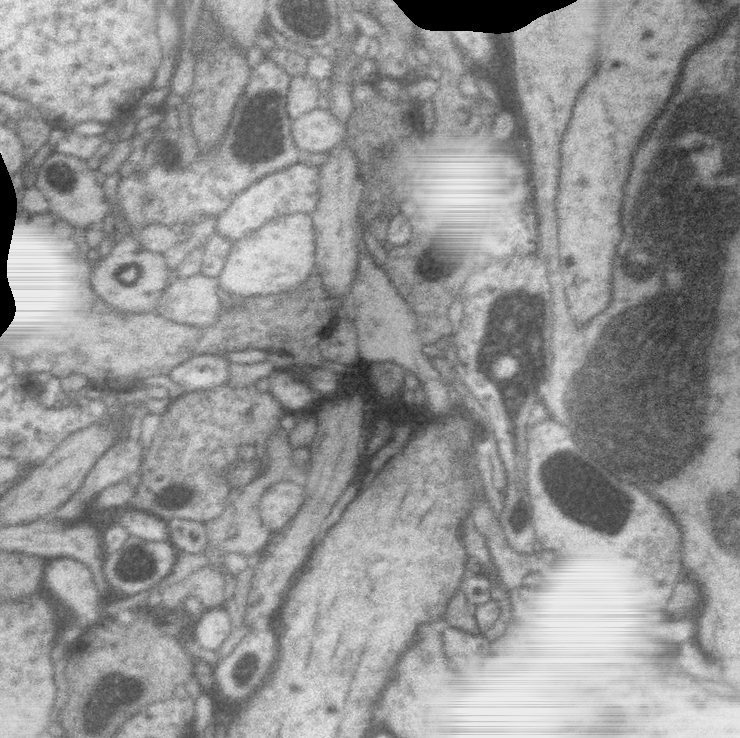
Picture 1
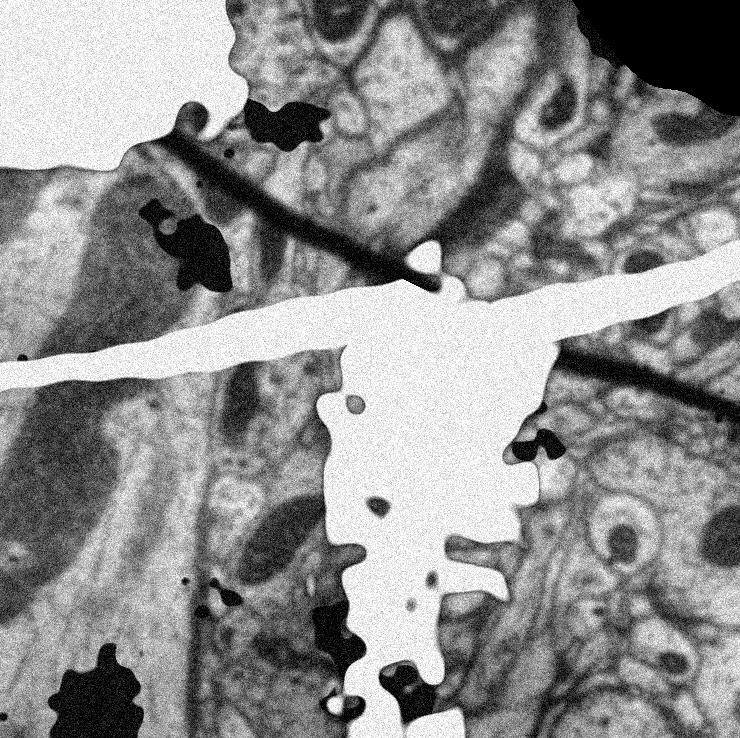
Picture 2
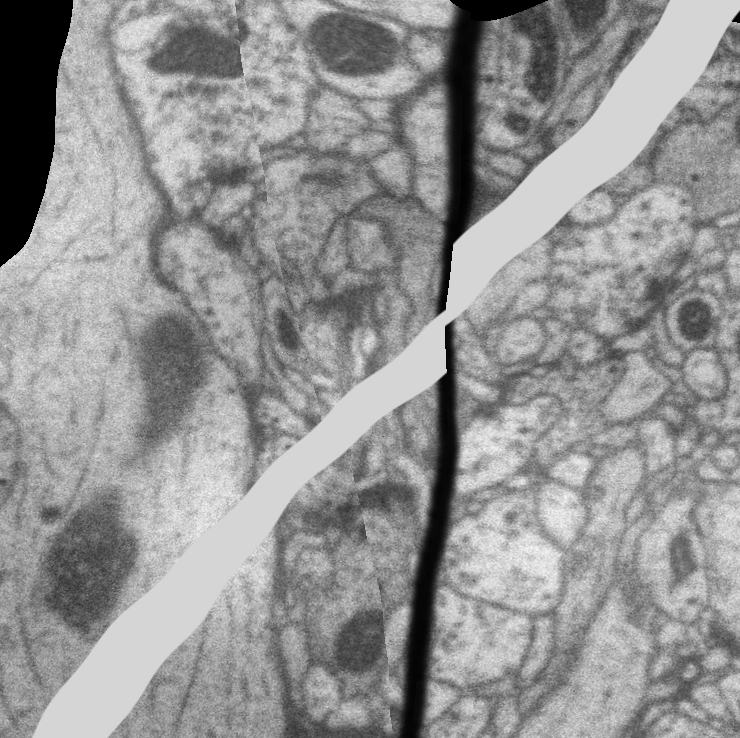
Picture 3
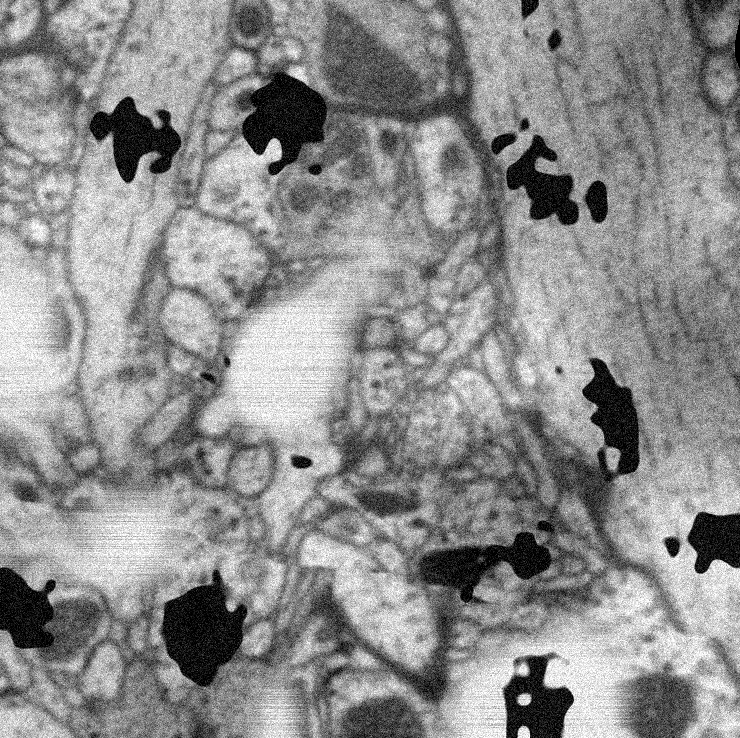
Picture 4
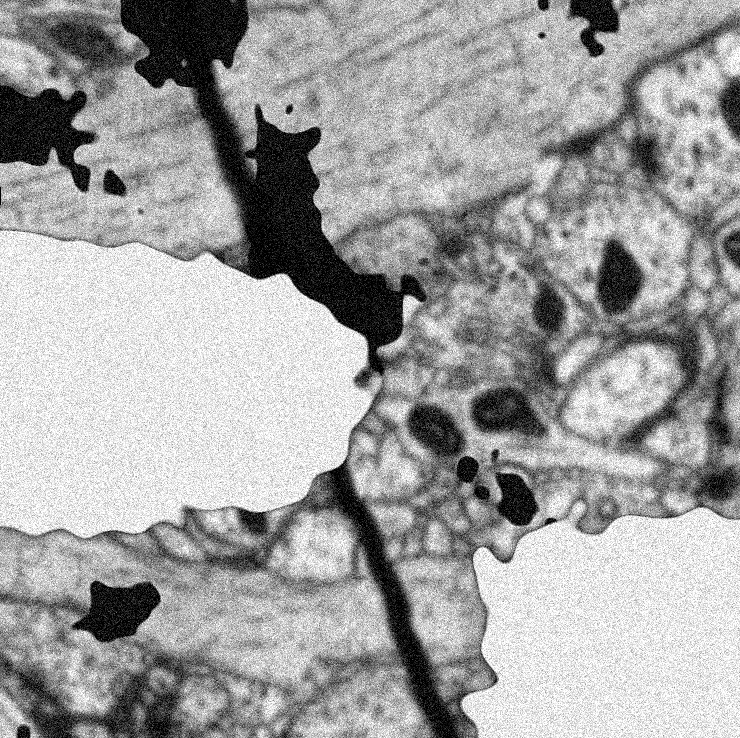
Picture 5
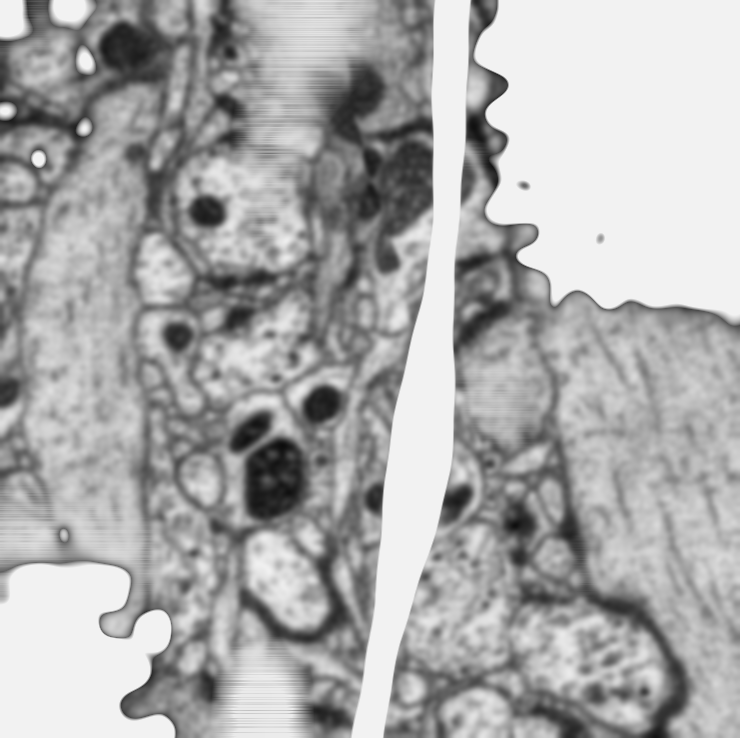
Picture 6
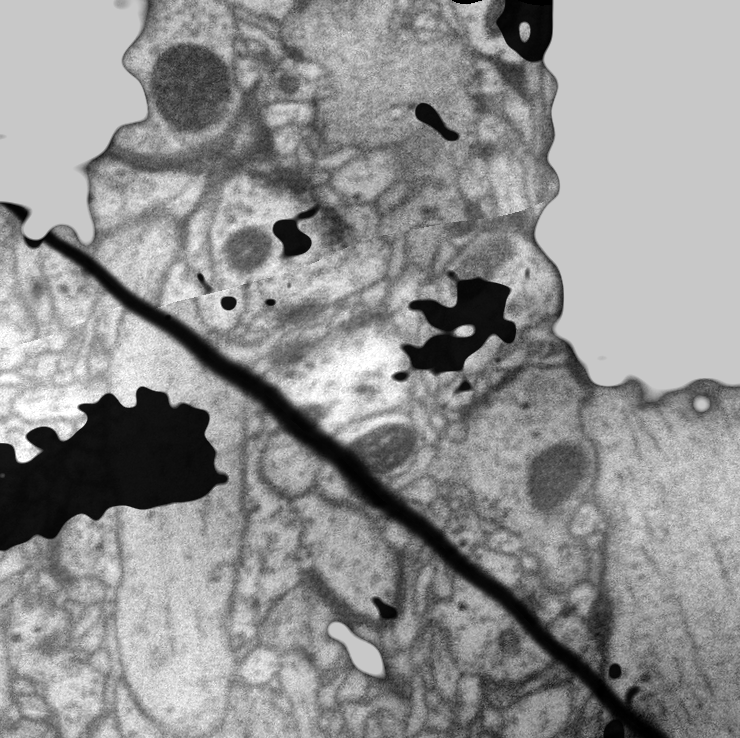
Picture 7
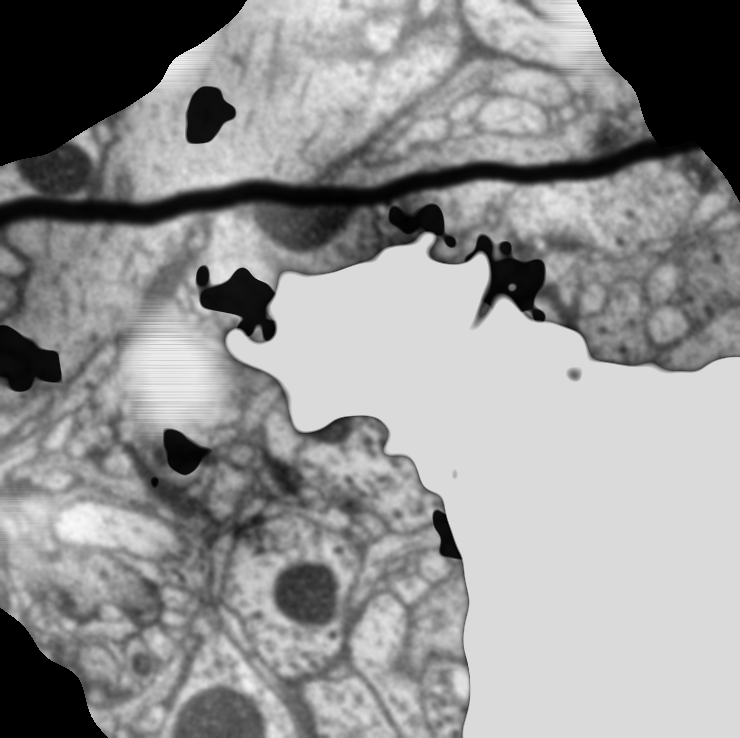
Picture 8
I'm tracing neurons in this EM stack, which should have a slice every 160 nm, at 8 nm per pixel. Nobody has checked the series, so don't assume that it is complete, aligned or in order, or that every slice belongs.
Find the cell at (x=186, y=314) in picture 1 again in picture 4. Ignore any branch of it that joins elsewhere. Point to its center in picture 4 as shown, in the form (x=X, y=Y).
(x=187, y=318)

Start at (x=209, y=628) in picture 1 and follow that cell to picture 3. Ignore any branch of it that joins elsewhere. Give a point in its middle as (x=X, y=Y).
(x=592, y=205)

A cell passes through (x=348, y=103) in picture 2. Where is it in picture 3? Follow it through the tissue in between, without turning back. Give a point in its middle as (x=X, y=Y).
(x=392, y=168)

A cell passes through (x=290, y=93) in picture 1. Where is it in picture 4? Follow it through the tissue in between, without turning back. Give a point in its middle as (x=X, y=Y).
(x=238, y=102)

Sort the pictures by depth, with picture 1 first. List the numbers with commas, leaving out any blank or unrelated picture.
1, 2, 3, 4, 5, 6, 7, 8

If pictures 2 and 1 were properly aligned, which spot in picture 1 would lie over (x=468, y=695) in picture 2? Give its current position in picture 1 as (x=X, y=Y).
(x=237, y=102)

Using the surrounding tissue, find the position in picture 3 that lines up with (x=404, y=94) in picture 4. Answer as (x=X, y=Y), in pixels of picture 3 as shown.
(x=353, y=730)

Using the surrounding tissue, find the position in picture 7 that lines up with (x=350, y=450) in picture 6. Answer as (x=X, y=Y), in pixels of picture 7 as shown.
(x=418, y=491)

